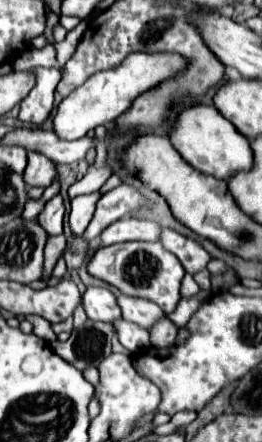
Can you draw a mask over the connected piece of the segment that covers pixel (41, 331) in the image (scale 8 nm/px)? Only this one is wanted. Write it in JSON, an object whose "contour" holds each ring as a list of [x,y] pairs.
{"contour":[[[26,316],[26,320],[30,320],[30,322],[34,324],[34,334],[36,334],[38,338],[42,338],[42,340],[46,340],[46,342],[56,340],[56,334],[54,334],[52,328],[50,328],[50,322],[46,322],[46,320],[40,318],[40,316]]]}

